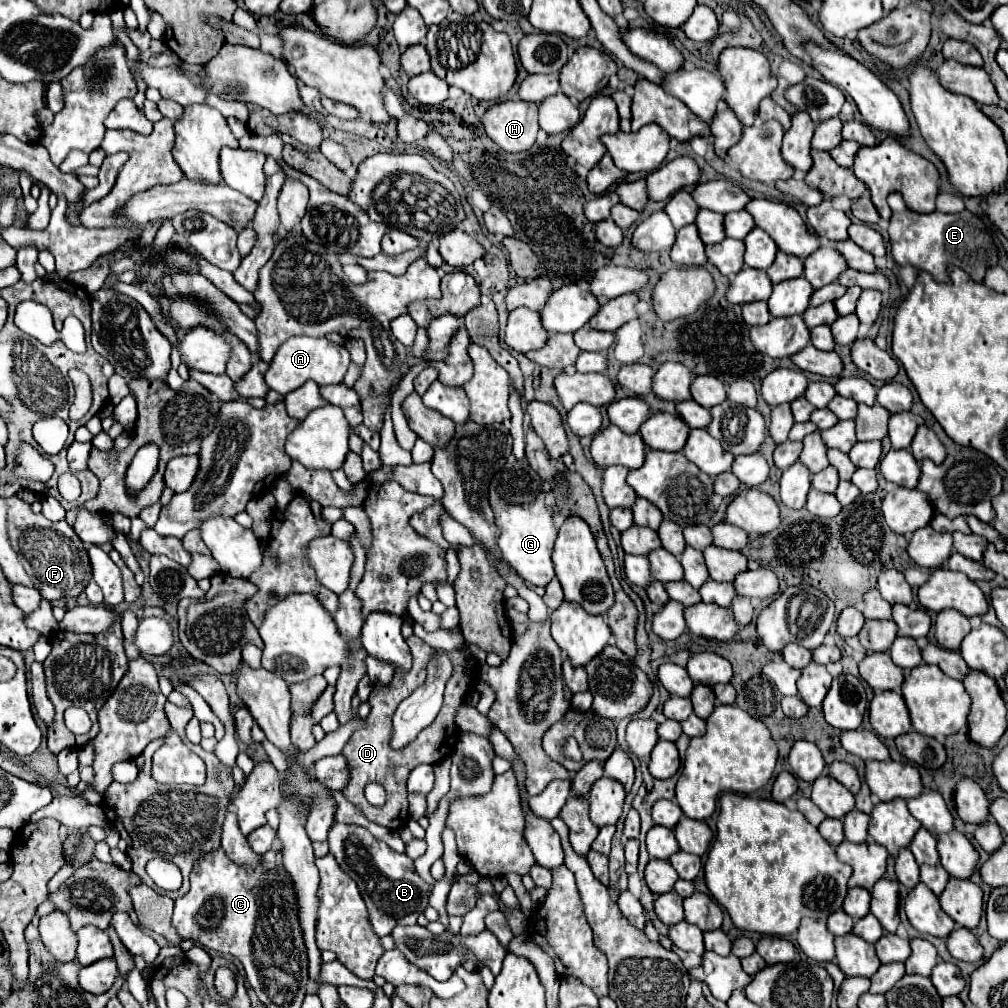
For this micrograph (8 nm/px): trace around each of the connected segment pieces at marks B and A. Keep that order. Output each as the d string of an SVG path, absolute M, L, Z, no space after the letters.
M335 824L329 830L329 852L335 856L343 872L359 886L359 892L369 910L371 928L379 938L391 934L397 924L409 926L429 906L431 886L415 872L413 860L407 854L393 852L385 842L375 840L367 830L353 824Z
M291 336L279 350L275 352L275 358L269 364L269 370L265 374L265 382L271 390L279 394L289 394L303 386L307 380L317 382L319 386L339 384L351 364L349 352L345 346L339 346L335 342L329 342L327 338L309 338L309 336Z

